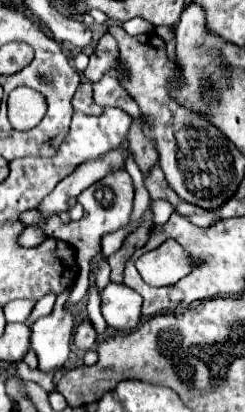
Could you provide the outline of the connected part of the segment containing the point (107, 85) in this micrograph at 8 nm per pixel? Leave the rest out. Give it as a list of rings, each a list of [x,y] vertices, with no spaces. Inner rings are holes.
[[[109,70],[99,82],[93,84],[95,86],[95,102],[99,106],[115,106],[125,110],[131,118],[139,118],[139,110],[137,104],[133,102],[133,98],[127,94],[127,90],[121,86],[121,82],[117,80],[115,72]]]

